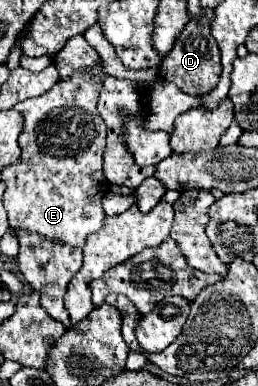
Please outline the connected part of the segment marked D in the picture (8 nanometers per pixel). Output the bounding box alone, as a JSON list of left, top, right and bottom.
[160,20,220,96]

